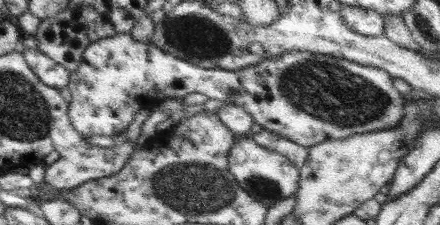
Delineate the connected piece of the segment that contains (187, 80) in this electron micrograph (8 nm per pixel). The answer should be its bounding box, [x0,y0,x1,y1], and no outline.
[69,33,405,149]

